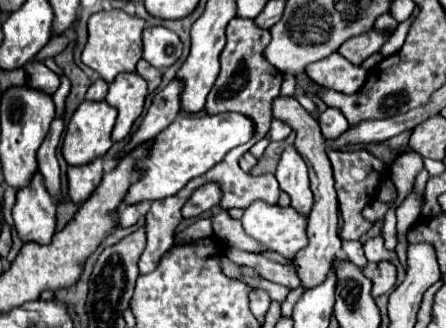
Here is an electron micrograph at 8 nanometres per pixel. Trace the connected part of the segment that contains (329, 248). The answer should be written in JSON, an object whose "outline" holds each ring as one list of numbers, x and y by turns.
{"outline":[[294,97,274,99,274,117,286,121,292,129,296,129,294,149,300,153,300,157,308,165,310,189,314,193,314,207,312,207,312,213,308,217,308,245,302,251,298,251,298,255,294,259,294,269,300,277,300,285,304,287,304,291,308,291,308,289,324,283,324,279,332,267,332,261,334,261,338,249,342,247,342,241,336,235,338,199,336,199,336,189,334,189,334,179,332,179,332,167,330,167,330,161,326,157,326,141,320,133,318,121,312,119]]}

